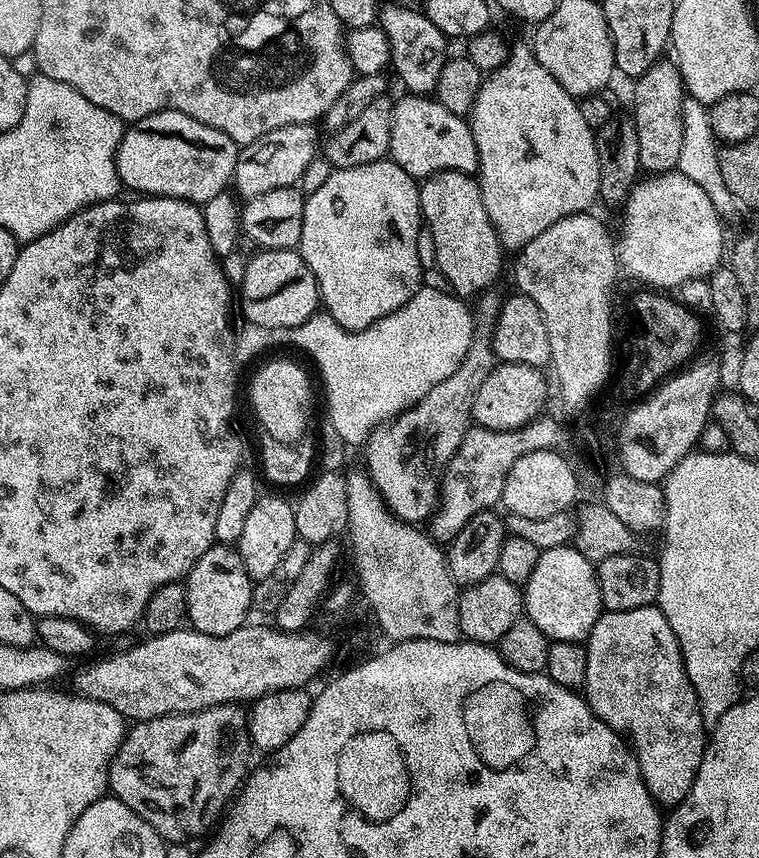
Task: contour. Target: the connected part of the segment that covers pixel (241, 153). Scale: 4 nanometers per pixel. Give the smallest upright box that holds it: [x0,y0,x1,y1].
[232,124,318,201]

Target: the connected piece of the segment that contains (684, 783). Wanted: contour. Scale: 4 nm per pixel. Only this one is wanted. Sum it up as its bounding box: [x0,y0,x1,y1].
[582,606,706,805]

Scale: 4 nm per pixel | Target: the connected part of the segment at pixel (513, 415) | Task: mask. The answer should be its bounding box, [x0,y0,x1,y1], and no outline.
[473,363,548,432]

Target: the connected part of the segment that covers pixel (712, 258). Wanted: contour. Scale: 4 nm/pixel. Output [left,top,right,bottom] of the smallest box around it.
[618,170,726,290]

